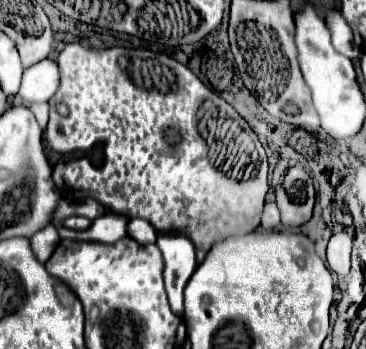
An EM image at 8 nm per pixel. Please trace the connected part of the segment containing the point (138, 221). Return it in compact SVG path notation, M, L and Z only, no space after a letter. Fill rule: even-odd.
M132 218L128 222L128 236L142 242L142 244L150 244L150 242L156 242L156 236L158 232L154 230L154 226L148 222L148 220L142 220L142 218Z

